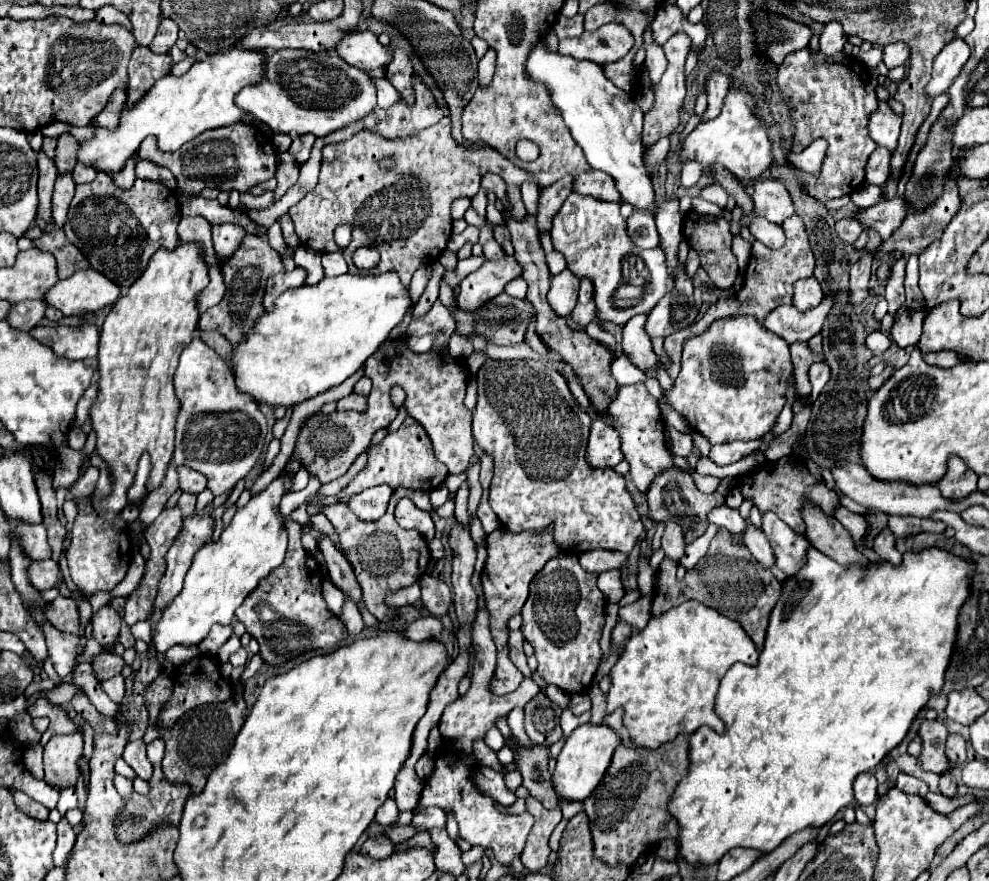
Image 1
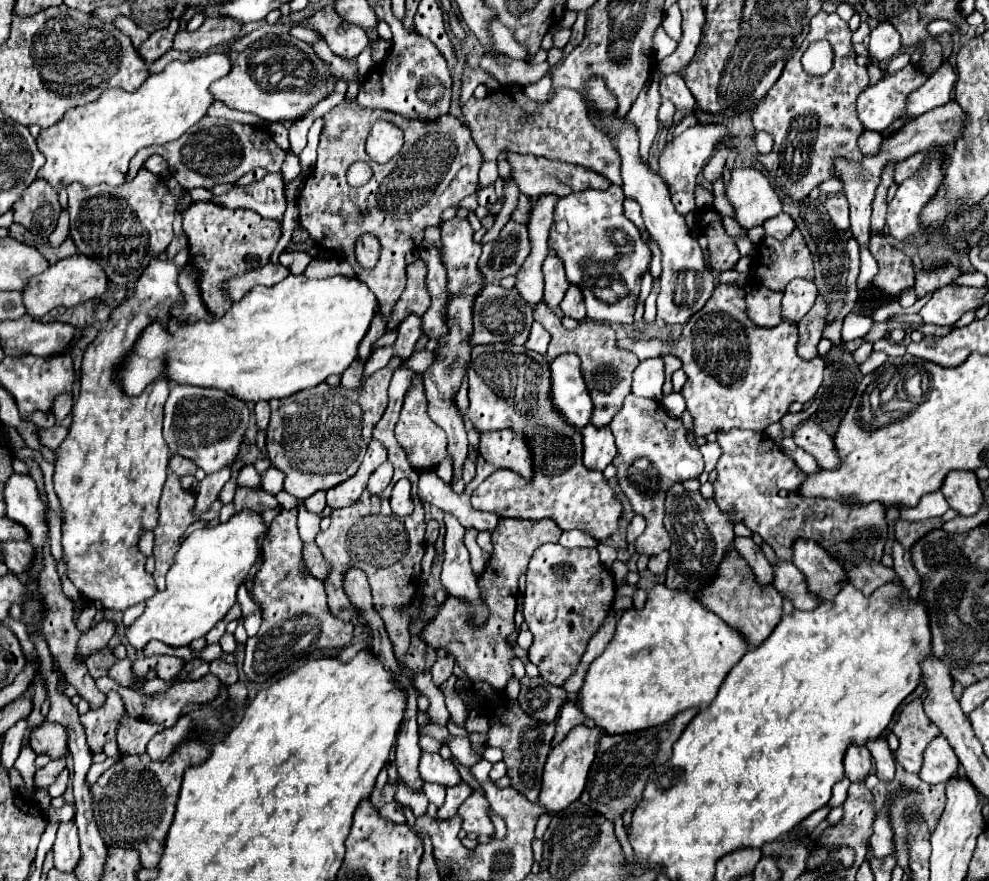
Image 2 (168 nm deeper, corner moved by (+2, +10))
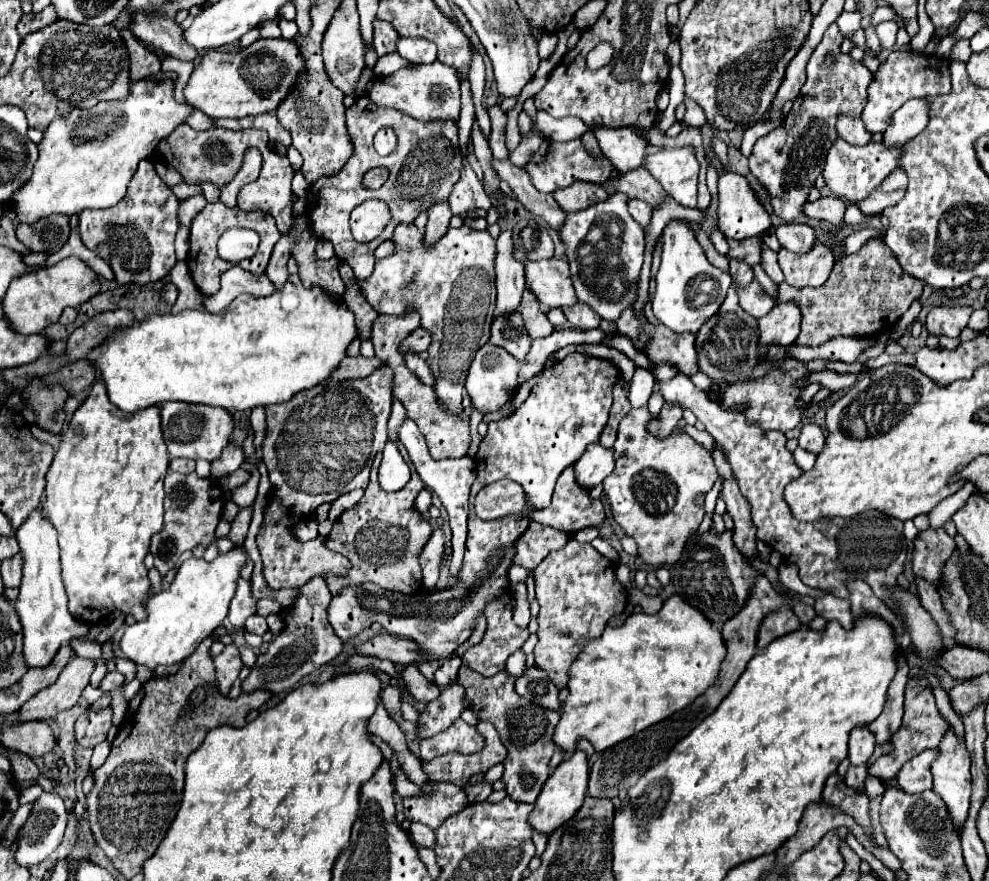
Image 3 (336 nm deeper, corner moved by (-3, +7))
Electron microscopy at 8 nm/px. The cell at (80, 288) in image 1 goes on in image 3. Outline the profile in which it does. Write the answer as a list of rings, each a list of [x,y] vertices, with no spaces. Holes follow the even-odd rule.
[[[69,257],[53,267],[31,271],[27,275],[13,279],[5,297],[1,299],[5,313],[3,317],[9,321],[11,329],[21,335],[41,333],[45,327],[59,321],[65,307],[79,307],[97,293],[99,293],[99,279],[95,271],[89,265],[85,265],[81,259]]]

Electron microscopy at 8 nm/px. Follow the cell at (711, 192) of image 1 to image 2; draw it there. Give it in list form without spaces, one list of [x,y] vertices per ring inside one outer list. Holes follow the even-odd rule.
[[[720,148],[720,150],[710,158],[710,162],[704,166],[702,174],[704,174],[704,178],[706,178],[708,182],[716,182],[718,178],[722,178],[722,170],[724,170],[724,166],[726,166],[728,154],[730,154],[728,148]]]

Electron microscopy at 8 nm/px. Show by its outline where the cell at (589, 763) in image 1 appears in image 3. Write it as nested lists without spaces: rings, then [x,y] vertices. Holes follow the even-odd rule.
[[[575,751],[567,761],[563,761],[553,775],[545,781],[543,791],[539,793],[539,799],[535,801],[535,809],[529,815],[529,825],[537,833],[551,835],[555,829],[559,829],[567,819],[571,819],[579,807],[583,805],[583,797],[587,791],[589,781],[589,767],[587,767],[587,755],[583,751]]]

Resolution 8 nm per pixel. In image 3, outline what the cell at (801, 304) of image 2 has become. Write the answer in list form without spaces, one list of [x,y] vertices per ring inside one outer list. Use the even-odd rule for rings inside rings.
[[[779,303],[759,319],[759,347],[771,343],[791,345],[801,331],[801,311],[795,303]]]

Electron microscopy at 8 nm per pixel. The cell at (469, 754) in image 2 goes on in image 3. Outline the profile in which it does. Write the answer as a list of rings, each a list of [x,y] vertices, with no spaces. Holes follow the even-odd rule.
[[[461,717],[443,733],[439,733],[441,737],[431,737],[425,739],[421,743],[421,751],[419,751],[419,759],[427,761],[433,759],[441,753],[449,753],[449,751],[459,751],[459,753],[477,753],[485,747],[485,739],[483,735],[477,733],[477,729],[473,725],[467,725]]]

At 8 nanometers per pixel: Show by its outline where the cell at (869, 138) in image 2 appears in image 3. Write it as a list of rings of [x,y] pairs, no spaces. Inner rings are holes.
[[[843,115],[843,119],[839,119],[835,129],[839,137],[843,137],[851,145],[867,145],[871,141],[871,133],[863,127],[861,119],[847,119]]]

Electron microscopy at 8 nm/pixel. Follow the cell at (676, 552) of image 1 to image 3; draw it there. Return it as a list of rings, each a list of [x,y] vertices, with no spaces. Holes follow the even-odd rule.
[[[647,407],[631,409],[629,415],[621,419],[617,441],[613,447],[615,469],[603,481],[603,491],[605,491],[609,505],[613,505],[611,511],[613,511],[615,521],[621,525],[625,535],[635,539],[639,547],[639,557],[649,565],[663,565],[663,563],[671,565],[679,561],[687,539],[697,531],[697,527],[701,525],[705,517],[703,507],[695,503],[697,495],[707,495],[713,489],[719,475],[717,475],[711,455],[707,453],[703,445],[699,445],[695,439],[691,439],[687,433],[681,433],[681,431],[673,431],[669,439],[657,441],[645,427],[649,421],[651,421],[651,415]]]

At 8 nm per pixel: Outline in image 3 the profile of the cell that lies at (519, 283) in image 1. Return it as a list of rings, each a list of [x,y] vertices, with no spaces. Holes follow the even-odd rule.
[[[503,231],[497,237],[495,255],[495,285],[497,285],[497,315],[511,315],[519,309],[525,291],[523,263],[513,257],[513,231]]]

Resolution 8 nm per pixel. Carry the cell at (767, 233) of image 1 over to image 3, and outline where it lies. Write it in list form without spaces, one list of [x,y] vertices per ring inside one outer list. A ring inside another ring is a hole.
[[[783,223],[775,229],[775,235],[781,243],[781,247],[785,247],[791,253],[807,253],[813,243],[817,241],[817,235],[813,231],[813,227],[805,225],[805,223]]]

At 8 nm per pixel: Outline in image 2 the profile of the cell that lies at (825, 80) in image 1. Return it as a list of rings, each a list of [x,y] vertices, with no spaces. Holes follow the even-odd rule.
[[[816,14],[802,46],[786,62],[780,78],[754,110],[754,128],[766,130],[774,136],[774,150],[766,156],[760,154],[758,158],[776,178],[776,184],[794,200],[808,196],[810,190],[824,180],[836,178],[834,168],[838,160],[844,158],[850,162],[862,162],[864,158],[858,148],[858,136],[864,132],[864,128],[856,118],[856,98],[868,88],[868,72],[866,66],[856,64],[856,52],[850,36],[852,30],[844,20],[840,20],[838,14]],[[818,40],[830,42],[830,46],[836,50],[830,72],[822,76],[808,74],[800,62],[804,50]]]

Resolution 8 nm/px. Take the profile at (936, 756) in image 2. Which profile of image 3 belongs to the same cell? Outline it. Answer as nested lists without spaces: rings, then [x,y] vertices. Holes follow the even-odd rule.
[[[927,749],[915,755],[915,759],[909,759],[907,763],[903,763],[897,775],[897,785],[907,793],[923,793],[931,789],[933,783],[931,783],[929,765],[935,757],[937,757],[937,749]]]

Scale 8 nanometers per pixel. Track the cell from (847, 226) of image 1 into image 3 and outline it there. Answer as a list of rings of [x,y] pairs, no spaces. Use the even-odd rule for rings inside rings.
[[[819,197],[817,201],[809,201],[803,205],[803,215],[809,219],[823,219],[833,225],[843,223],[843,213],[845,213],[845,203],[837,197]]]

